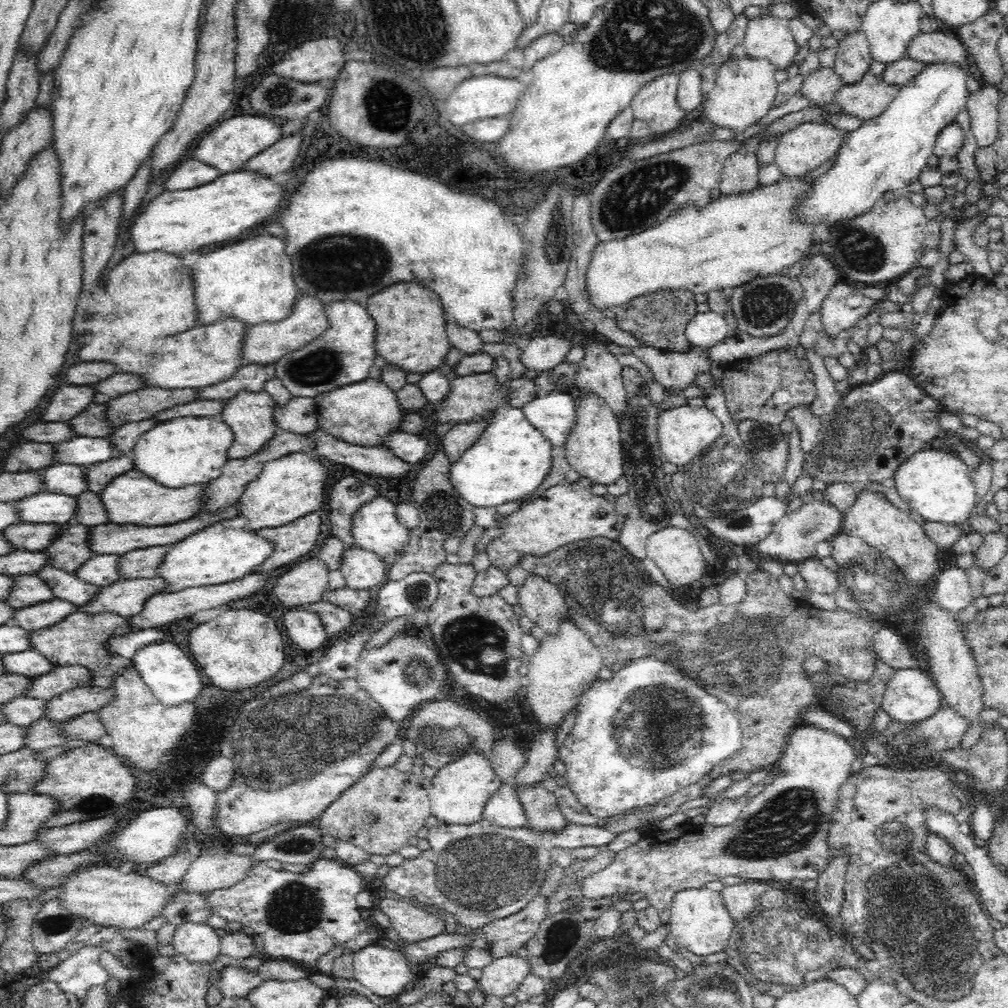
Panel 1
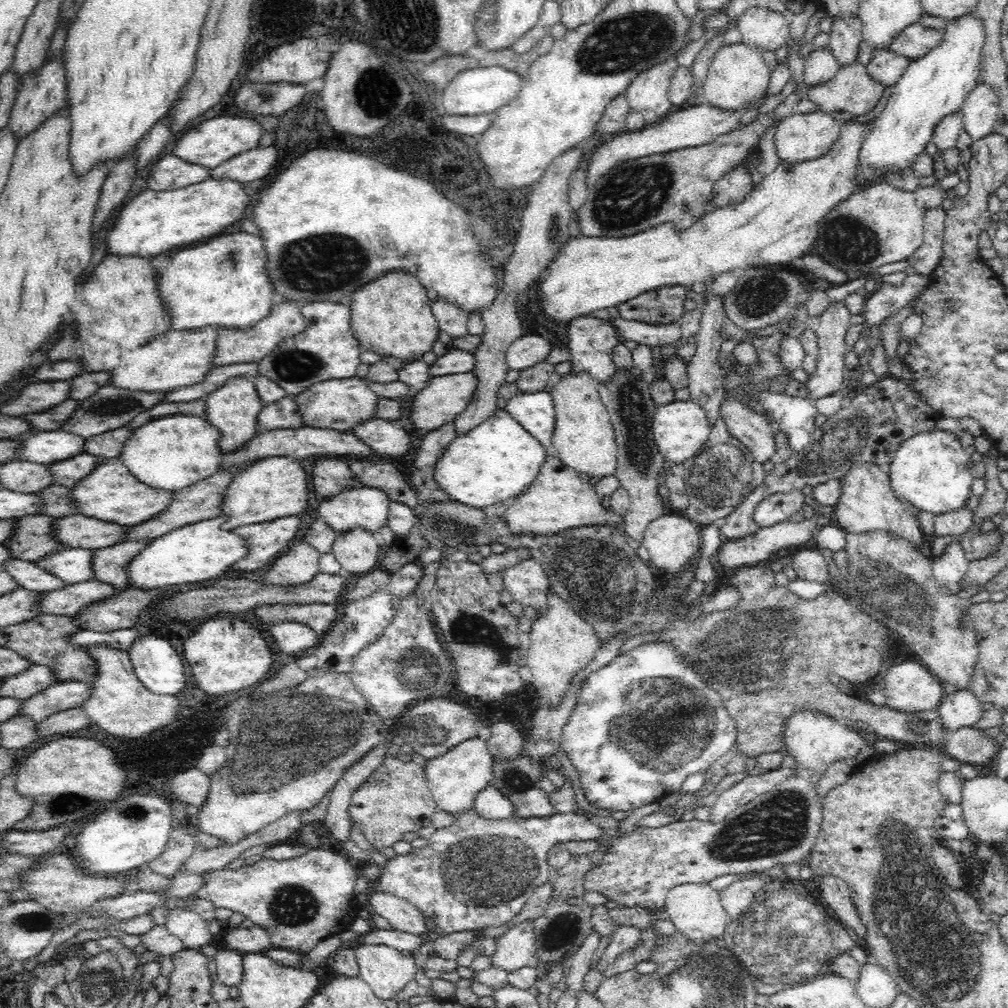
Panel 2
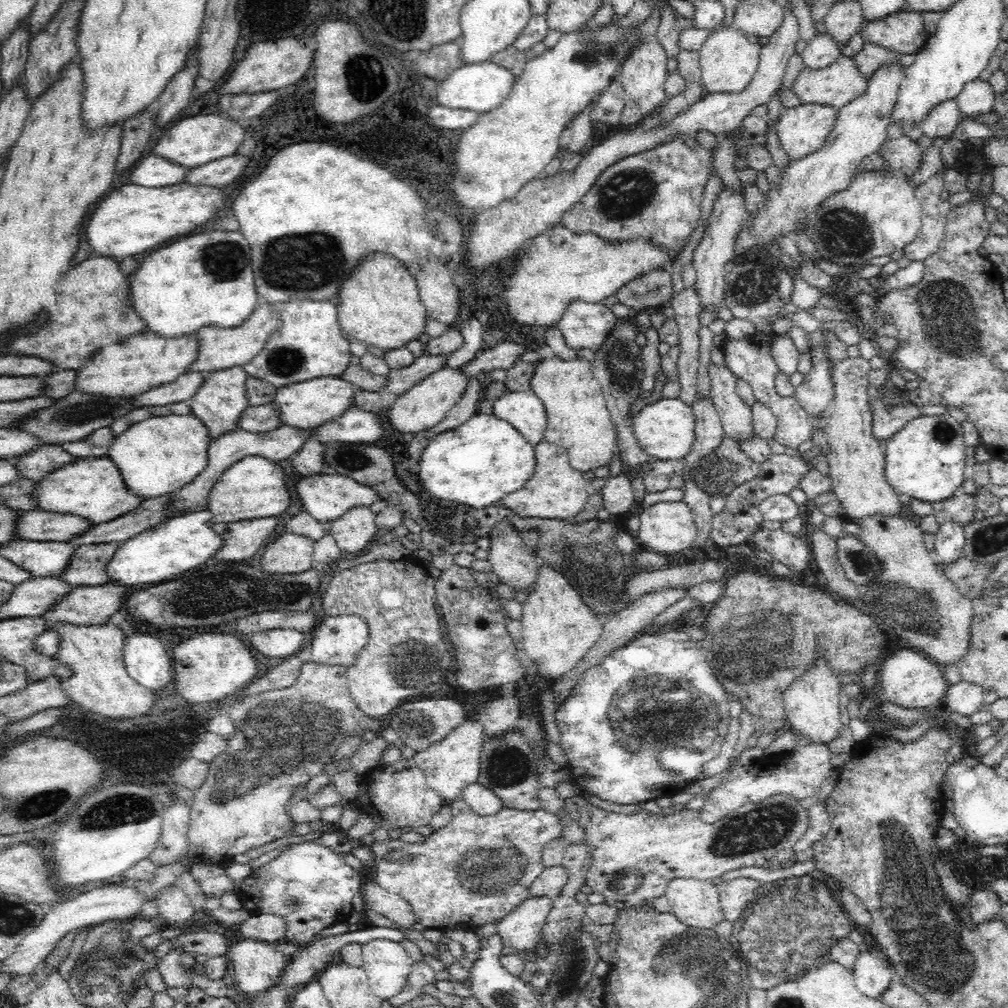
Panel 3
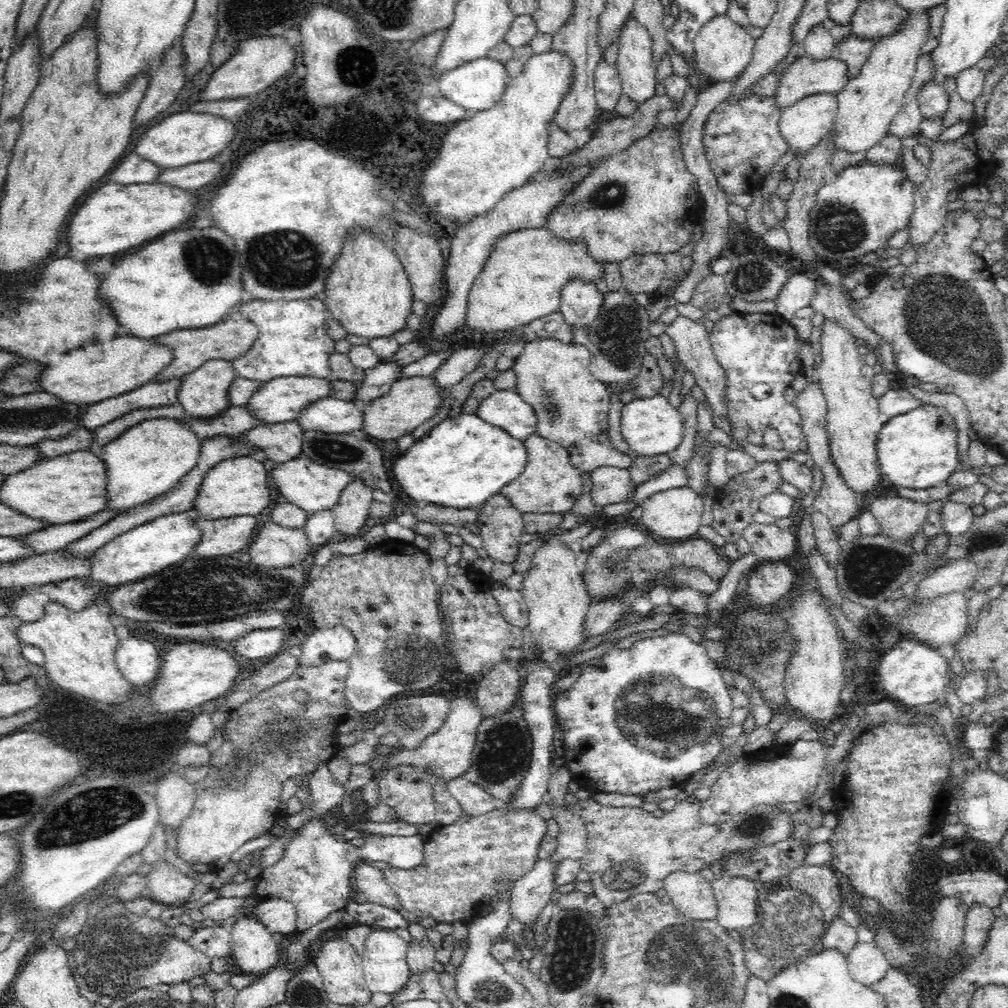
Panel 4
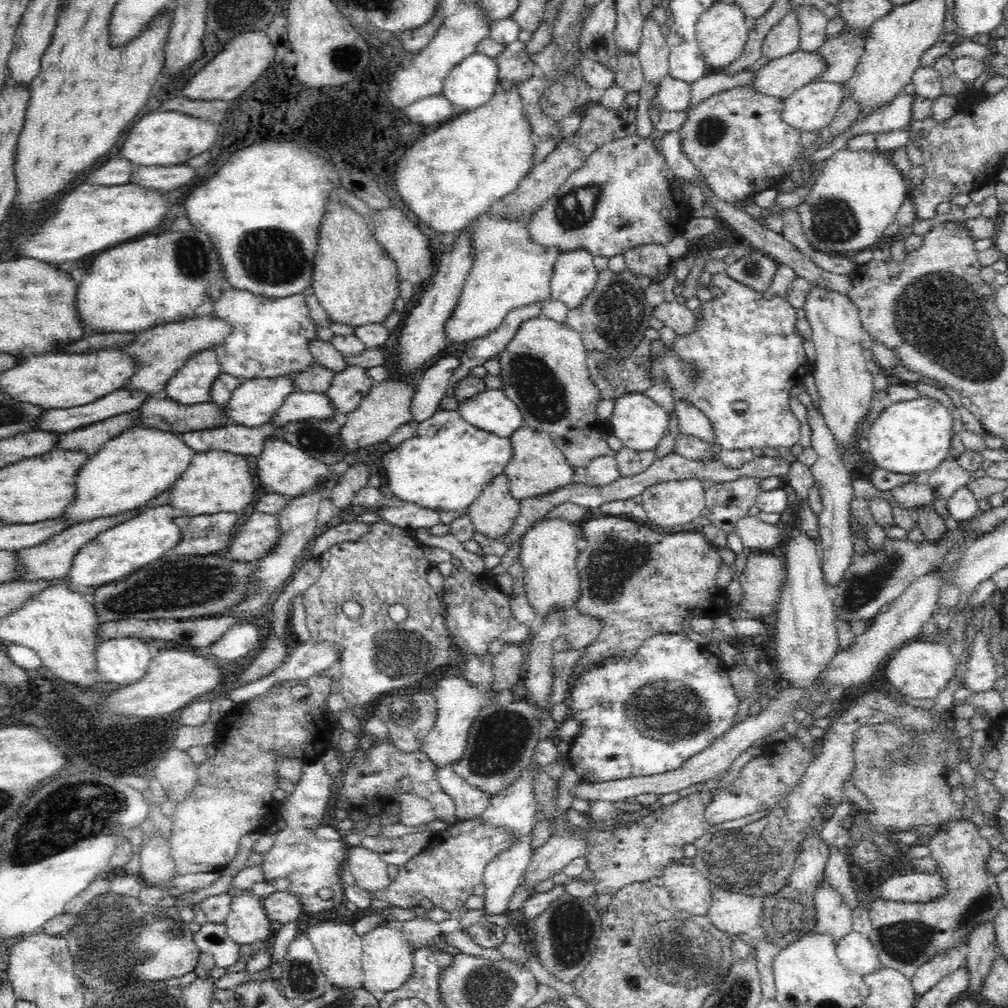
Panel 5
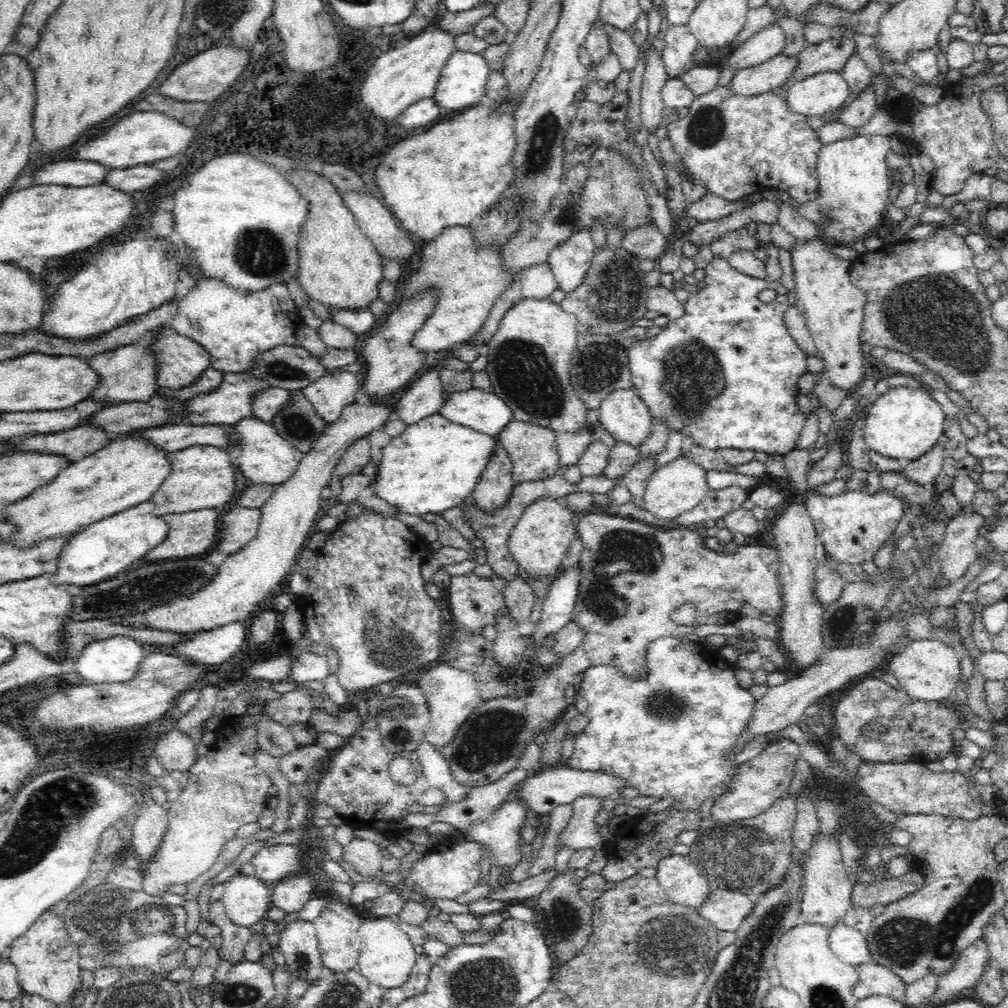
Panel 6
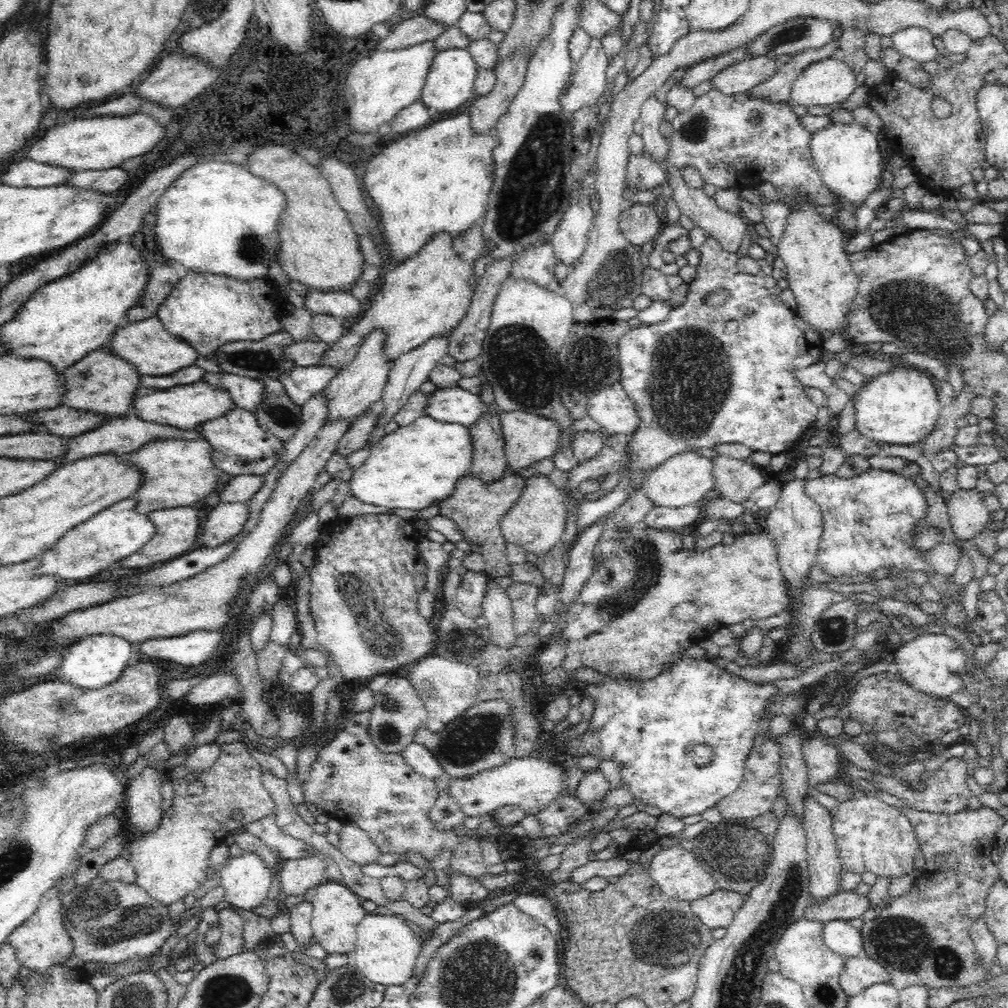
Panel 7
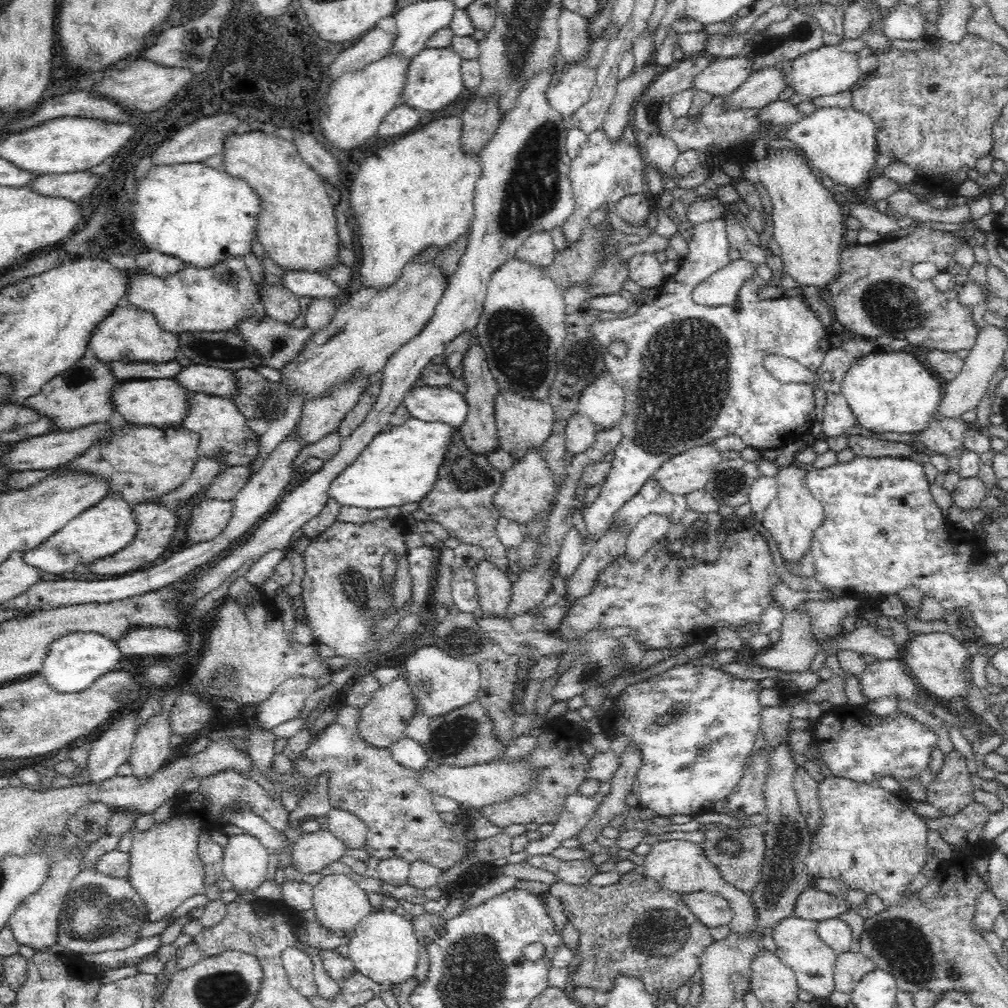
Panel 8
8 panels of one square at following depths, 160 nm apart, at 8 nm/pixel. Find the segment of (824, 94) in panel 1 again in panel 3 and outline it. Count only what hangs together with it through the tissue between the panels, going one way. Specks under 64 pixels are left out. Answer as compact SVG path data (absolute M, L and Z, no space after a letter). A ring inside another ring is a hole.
M818 33L800 54L808 68L820 70L832 64L840 55L840 47L832 40L830 33Z

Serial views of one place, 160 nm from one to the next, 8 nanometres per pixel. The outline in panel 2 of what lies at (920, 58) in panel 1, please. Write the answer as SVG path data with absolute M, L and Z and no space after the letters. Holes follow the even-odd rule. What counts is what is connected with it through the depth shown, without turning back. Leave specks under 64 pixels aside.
M914 22L903 28L889 44L889 50L909 59L922 58L942 42L943 31L934 30Z

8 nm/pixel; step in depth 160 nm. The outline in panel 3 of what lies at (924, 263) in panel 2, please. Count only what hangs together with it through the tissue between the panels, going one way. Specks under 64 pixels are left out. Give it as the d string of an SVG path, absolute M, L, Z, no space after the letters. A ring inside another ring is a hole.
M942 166L934 176L931 176L922 184L915 187L915 196L922 208L922 226L917 238L914 238L914 240L910 242L910 245L903 249L905 253L904 256L910 261L916 260L917 262L924 262L928 260L928 257L932 256L932 254L938 250L938 246L945 236L947 215L950 213L952 207L948 201L940 198L944 188L944 172L946 172L946 168Z

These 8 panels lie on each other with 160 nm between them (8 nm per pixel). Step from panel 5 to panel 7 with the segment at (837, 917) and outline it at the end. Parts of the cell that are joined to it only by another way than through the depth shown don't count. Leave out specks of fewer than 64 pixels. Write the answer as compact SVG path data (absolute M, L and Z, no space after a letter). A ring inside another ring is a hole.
M809 795L804 799L804 812L802 812L802 824L807 837L807 853L809 866L810 898L819 901L831 897L840 891L839 883L843 868L837 853L836 837L832 829L832 817L830 812Z

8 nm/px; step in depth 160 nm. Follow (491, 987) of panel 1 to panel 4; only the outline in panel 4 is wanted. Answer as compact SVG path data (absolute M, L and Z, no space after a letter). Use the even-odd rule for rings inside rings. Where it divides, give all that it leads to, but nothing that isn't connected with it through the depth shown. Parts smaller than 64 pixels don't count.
M558 854L538 859L534 866L514 882L510 896L512 918L532 927L541 910L548 904L554 892L554 872L562 858Z

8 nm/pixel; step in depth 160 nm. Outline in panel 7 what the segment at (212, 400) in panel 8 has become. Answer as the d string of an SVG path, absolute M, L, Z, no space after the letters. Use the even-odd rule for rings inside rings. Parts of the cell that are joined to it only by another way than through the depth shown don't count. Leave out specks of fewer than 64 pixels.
M234 407L227 415L206 421L196 429L213 448L213 464L231 476L265 475L283 455L283 441L266 432L256 420L254 413L243 408Z

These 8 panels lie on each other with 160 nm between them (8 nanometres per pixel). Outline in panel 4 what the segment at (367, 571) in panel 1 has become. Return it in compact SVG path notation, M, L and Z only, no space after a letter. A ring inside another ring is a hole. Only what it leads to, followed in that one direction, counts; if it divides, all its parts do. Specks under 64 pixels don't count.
M356 478L345 487L333 508L336 530L346 538L362 536L359 534L368 518L368 508L374 500L373 489L362 479Z

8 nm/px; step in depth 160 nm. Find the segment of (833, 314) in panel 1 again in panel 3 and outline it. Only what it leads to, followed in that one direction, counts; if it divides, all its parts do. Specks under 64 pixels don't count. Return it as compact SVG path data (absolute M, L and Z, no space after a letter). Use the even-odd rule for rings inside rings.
M822 342L814 352L813 367L804 375L803 382L797 386L794 398L810 416L817 418L831 406L834 400L834 383L831 377L828 346Z

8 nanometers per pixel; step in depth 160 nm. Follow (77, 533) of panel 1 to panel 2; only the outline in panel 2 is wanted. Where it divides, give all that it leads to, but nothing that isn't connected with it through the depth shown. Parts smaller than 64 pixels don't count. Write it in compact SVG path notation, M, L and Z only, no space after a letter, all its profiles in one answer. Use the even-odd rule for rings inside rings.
M28 515L13 518L15 524L12 534L3 544L13 558L32 561L46 555L59 553L64 547L61 540L51 535L51 524L58 518L48 515Z

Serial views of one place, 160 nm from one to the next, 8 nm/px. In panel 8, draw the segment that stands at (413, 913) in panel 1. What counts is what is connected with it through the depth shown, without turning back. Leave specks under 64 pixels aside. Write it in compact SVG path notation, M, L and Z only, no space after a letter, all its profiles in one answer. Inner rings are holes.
M332 807L327 814L326 824L334 837L343 841L345 848L365 848L368 830L366 824L354 814Z

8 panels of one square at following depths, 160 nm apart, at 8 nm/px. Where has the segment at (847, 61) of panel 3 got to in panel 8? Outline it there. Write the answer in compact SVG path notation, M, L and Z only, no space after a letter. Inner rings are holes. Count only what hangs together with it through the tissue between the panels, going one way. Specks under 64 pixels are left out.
M742 56L711 58L711 63L694 77L693 87L714 96L726 96L748 80L754 72L752 67L752 60Z

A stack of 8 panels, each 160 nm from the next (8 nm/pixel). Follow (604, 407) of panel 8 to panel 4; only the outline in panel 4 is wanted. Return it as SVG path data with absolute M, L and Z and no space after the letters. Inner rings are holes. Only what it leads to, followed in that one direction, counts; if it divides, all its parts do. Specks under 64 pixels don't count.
M656 395L655 397L640 397L625 404L621 410L620 428L623 440L634 452L644 456L658 456L659 454L668 454L678 446L678 443L681 443L683 422L679 409L670 405L665 396Z

